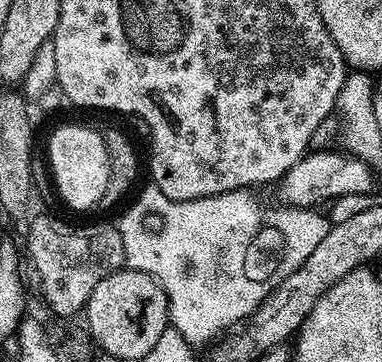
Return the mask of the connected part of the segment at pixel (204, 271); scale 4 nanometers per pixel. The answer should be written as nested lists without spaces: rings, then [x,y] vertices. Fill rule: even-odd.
[[[152,185],[146,187],[146,191],[122,213],[121,220],[119,220],[121,236],[123,237],[123,249],[125,250],[125,261],[132,270],[147,273],[164,289],[165,296],[169,302],[169,322],[191,345],[209,343],[220,331],[227,330],[232,323],[239,322],[238,324],[240,324],[242,320],[252,315],[259,304],[278,285],[283,281],[287,281],[287,277],[291,277],[291,273],[295,273],[295,269],[299,269],[299,265],[303,265],[303,261],[307,261],[307,257],[311,257],[311,252],[315,250],[315,245],[319,245],[319,241],[323,241],[323,237],[327,237],[331,226],[330,220],[327,221],[320,215],[322,213],[320,210],[292,205],[276,207],[273,203],[260,203],[253,196],[254,192],[249,189],[228,191],[222,195],[212,195],[211,197],[192,199],[191,201],[175,201],[165,196],[157,187]]]

